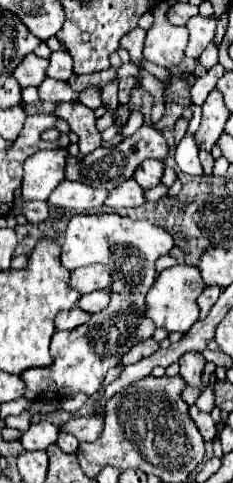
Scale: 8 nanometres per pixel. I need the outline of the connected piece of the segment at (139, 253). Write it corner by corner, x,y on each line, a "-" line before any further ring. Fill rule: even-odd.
94,213
94,215
74,215
68,221
66,233
64,233
64,243
62,243
62,265
70,271
82,267
82,265
90,265
90,263
104,263
112,269
112,279
114,279
114,293
112,293
112,301
110,307
94,313
90,317
88,323
72,329
72,331
56,331
50,343
50,351
52,351
52,365
48,367
34,367
24,371
20,377
26,385
24,391
24,399
28,401
40,401
40,399
64,399
68,395
74,393
86,393
86,395
94,395
100,391
102,381
106,377
106,371
114,365
118,365
122,361
122,355
134,345
134,341
142,341
152,337
156,325
152,325
152,321
148,321
148,317
144,317
144,309
146,309
146,295
152,289
154,281
156,281
156,259
164,253
168,253
174,247
172,235
166,233
162,227
152,225
150,221
132,221
130,217
122,217
118,213

